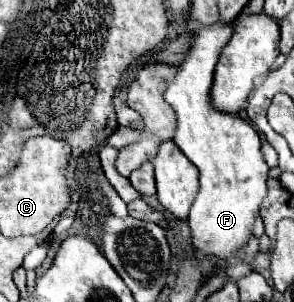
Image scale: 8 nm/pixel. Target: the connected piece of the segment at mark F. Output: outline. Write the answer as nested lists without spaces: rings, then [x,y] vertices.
[[[233,20],[231,24],[203,26],[193,36],[193,46],[179,64],[179,74],[167,86],[165,100],[177,112],[177,132],[173,142],[199,170],[201,188],[189,214],[195,258],[219,260],[223,274],[237,282],[253,272],[253,266],[241,260],[237,250],[253,238],[255,218],[267,196],[265,182],[269,178],[269,166],[263,160],[257,130],[239,116],[217,112],[209,102],[213,70],[223,46],[235,30],[235,24],[237,22]]]

